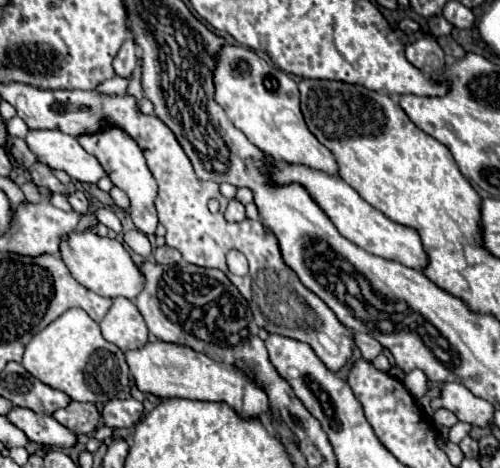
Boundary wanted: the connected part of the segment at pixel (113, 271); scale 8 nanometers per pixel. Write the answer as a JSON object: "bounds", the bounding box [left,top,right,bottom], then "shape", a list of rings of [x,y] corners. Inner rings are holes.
{"bounds":[59,231,143,299],"shape":[[[71,231],[67,237],[61,239],[59,243],[59,255],[63,259],[63,263],[67,265],[67,269],[71,271],[71,275],[87,289],[95,291],[97,295],[103,297],[127,297],[127,299],[135,299],[137,293],[143,287],[143,275],[139,273],[137,265],[133,263],[133,259],[129,257],[127,249],[109,237],[99,237],[95,233],[79,233],[79,231]]]}

